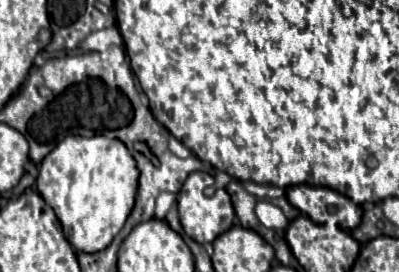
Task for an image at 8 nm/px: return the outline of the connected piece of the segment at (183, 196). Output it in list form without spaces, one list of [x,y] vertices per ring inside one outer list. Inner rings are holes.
[[[196,171],[190,173],[190,177],[184,181],[180,193],[177,194],[177,210],[180,211],[180,223],[186,231],[186,235],[194,237],[198,243],[212,243],[220,233],[232,227],[234,223],[234,207],[230,201],[230,195],[224,187],[216,185],[216,179],[208,173]],[[208,189],[214,189],[212,195],[206,195]]]

